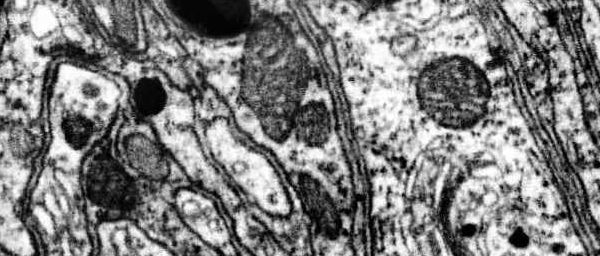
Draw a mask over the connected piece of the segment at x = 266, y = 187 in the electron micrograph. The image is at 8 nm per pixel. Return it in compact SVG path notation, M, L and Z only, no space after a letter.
M217 118L211 122L211 126L207 128L207 144L211 148L213 158L227 170L231 180L247 194L247 200L251 204L257 204L261 210L265 210L271 216L287 216L289 214L291 202L289 202L287 192L279 180L279 174L275 172L271 162L261 152L245 146L243 142L239 142L231 134L225 118Z

